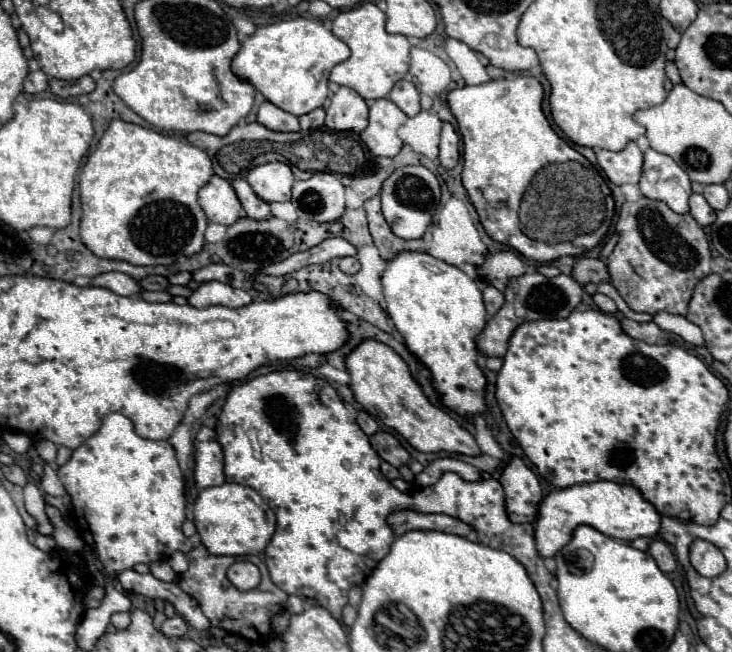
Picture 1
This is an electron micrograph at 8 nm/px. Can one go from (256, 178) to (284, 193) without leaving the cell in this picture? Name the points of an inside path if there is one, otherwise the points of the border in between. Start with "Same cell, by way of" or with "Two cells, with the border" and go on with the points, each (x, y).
Same cell, by way of (270, 178)

